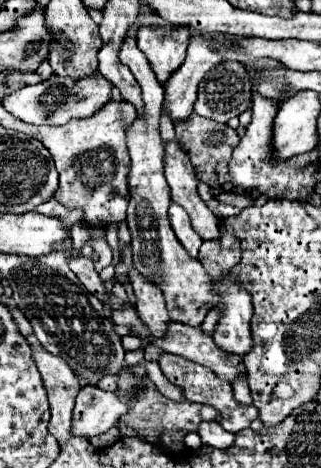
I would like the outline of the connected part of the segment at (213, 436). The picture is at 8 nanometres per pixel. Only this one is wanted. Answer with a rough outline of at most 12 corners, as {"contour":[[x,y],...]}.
{"contour":[[203,421],[197,435],[203,445],[227,449],[235,435],[217,421]]}

